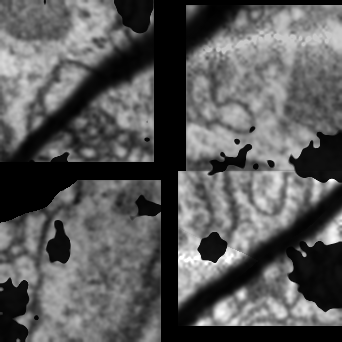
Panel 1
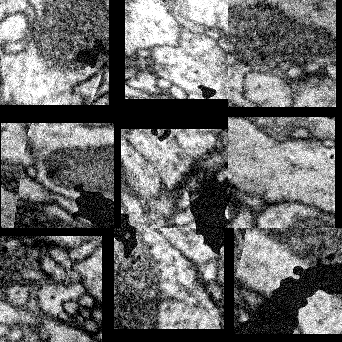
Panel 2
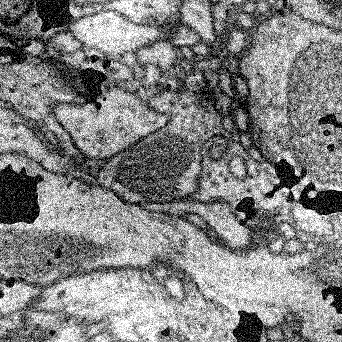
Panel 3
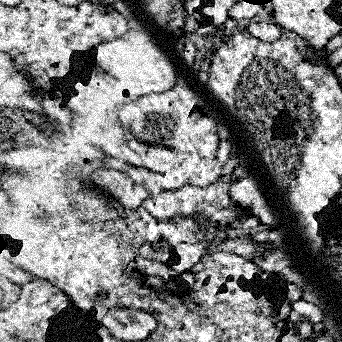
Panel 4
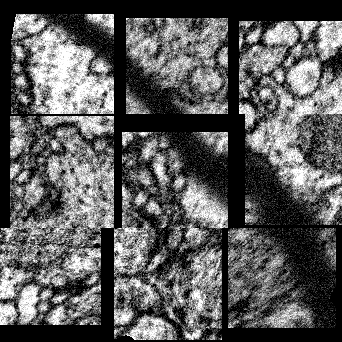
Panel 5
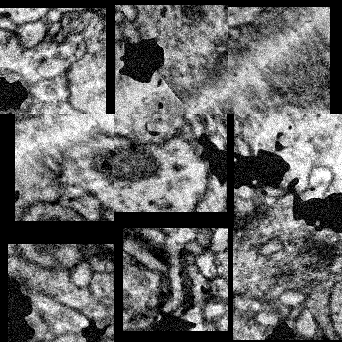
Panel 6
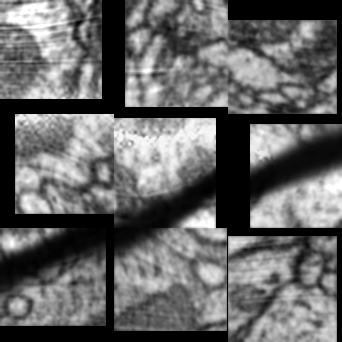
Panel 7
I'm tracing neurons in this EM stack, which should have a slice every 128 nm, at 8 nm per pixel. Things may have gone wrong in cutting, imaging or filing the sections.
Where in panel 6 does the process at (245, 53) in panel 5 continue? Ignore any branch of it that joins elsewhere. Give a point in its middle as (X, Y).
(96, 38)

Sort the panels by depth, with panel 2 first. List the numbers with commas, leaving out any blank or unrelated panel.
2, 3, 7, 4, 1, 6, 5

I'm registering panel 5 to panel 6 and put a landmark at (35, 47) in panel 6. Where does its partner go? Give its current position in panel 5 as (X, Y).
(299, 90)

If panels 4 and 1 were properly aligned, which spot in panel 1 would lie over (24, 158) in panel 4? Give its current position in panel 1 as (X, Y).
(125, 212)

